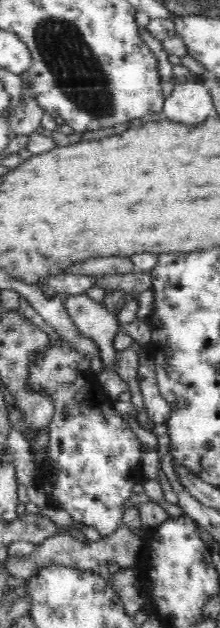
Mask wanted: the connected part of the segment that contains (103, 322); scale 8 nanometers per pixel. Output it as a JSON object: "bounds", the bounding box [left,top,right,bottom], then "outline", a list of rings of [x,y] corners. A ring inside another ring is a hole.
{"bounds":[65,293,121,369],"outline":[[[85,293],[68,296],[65,310],[80,333],[97,344],[102,369],[113,369],[118,351],[113,347],[113,340],[121,332],[118,315],[111,314],[102,303],[87,297]]]}

